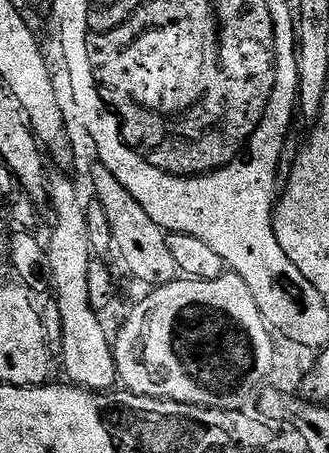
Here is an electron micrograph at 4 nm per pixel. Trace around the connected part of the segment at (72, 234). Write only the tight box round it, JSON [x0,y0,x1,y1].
[48,174,119,393]

